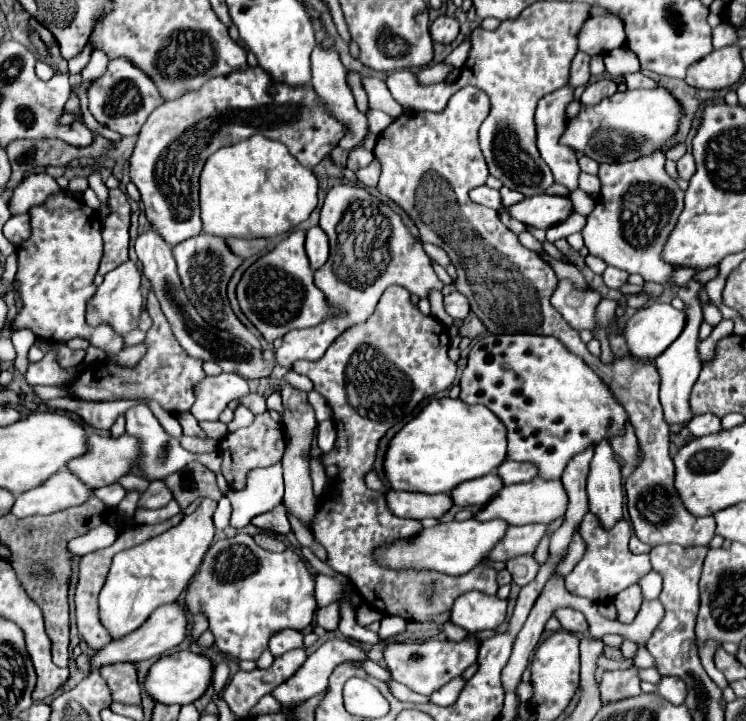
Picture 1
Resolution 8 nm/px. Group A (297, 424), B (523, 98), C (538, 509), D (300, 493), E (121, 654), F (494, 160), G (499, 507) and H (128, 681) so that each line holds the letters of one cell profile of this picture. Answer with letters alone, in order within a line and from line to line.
A D
B F
C G
E
H

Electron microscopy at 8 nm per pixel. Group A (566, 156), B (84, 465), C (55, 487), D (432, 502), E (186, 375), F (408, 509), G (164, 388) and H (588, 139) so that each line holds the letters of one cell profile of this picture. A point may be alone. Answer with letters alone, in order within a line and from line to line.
A
B
C
D F
E G
H

